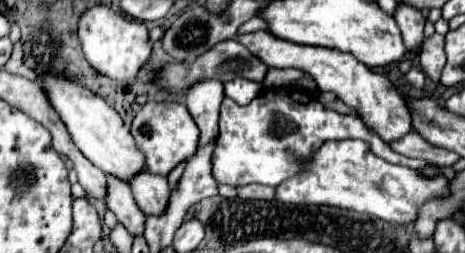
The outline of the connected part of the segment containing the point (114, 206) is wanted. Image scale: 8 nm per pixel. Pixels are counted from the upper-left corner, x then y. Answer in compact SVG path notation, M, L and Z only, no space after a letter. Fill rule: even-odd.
M108 175L106 207L132 235L140 235L144 231L144 213L136 207L128 181L120 181L118 177Z

